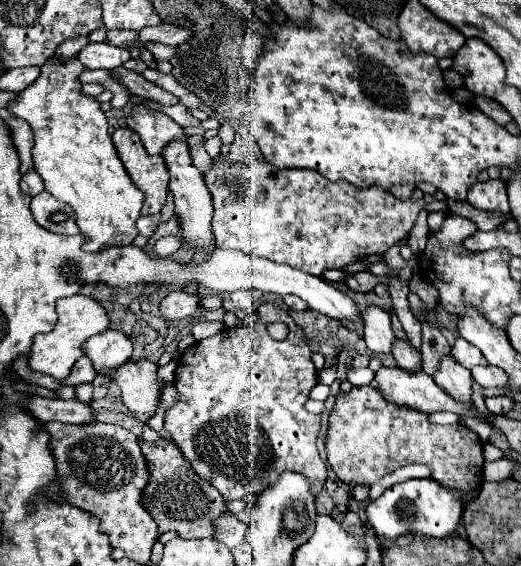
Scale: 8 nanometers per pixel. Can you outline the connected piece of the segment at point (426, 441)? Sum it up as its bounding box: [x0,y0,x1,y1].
[325,382,483,500]

